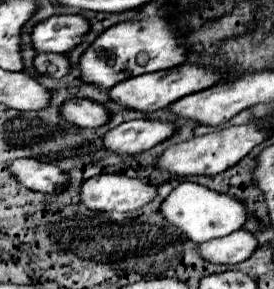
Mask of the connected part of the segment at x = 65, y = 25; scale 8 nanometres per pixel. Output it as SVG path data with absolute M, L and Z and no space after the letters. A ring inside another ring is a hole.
M50 16L32 26L32 46L36 52L58 52L72 50L82 36L88 32L88 20L84 16Z

